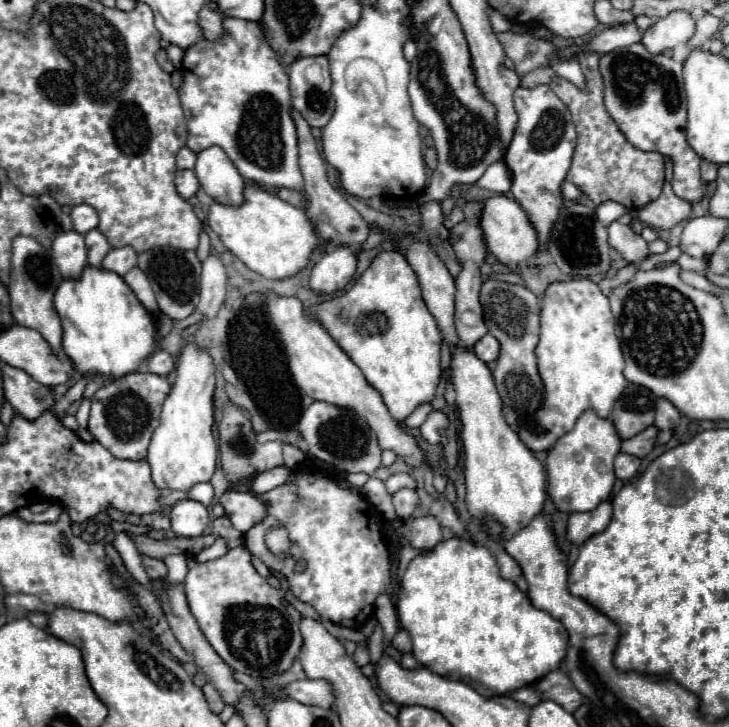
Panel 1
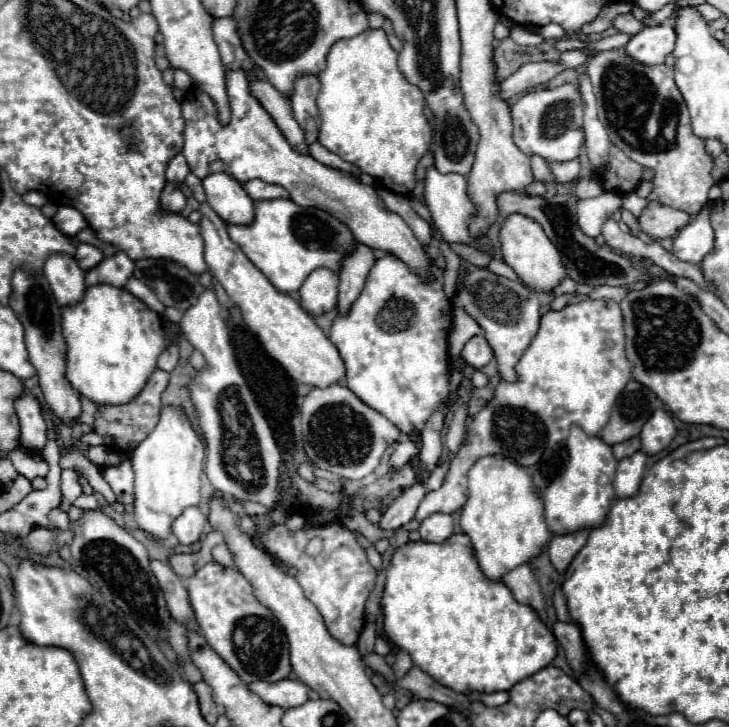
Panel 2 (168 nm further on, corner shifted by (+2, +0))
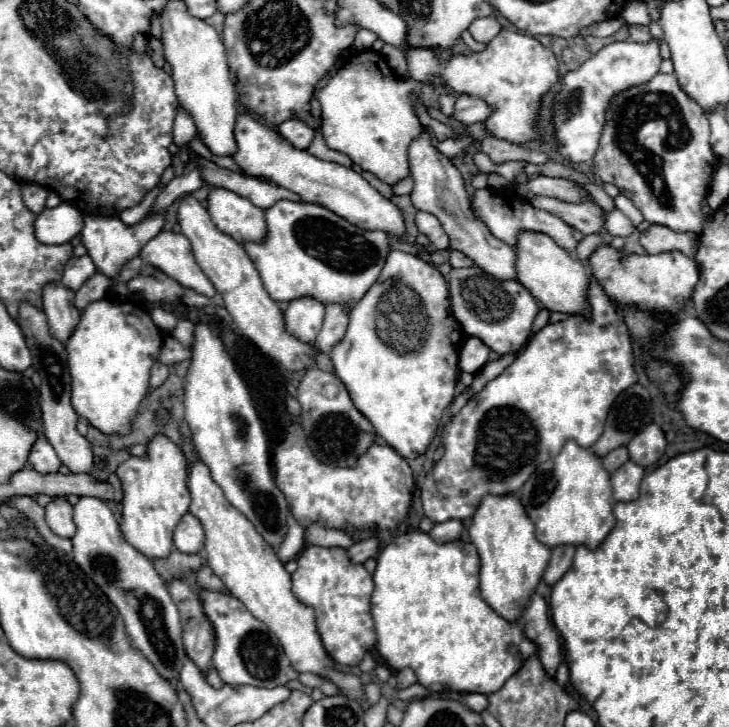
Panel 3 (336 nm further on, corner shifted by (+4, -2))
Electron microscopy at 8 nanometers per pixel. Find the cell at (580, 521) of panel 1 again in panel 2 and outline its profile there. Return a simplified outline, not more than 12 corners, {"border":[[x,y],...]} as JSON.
{"border":[[587,529],[555,535],[549,559],[563,573],[587,541]]}

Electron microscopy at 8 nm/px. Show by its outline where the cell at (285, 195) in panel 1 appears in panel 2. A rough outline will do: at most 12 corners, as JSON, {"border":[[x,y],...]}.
{"border":[[261,179],[243,183],[253,201],[289,197],[281,185]]}

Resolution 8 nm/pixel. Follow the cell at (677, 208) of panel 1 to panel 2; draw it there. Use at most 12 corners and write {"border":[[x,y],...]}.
{"border":[[651,201],[639,227],[651,239],[673,239],[691,217]]}

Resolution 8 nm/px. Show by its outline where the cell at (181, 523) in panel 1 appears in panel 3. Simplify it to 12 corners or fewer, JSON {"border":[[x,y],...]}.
{"border":[[185,513],[173,533],[181,553],[199,553],[203,527]]}

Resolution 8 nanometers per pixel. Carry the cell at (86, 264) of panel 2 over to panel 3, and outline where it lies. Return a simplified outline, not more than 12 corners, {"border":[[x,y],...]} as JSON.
{"border":[[89,255],[71,257],[61,281],[73,291],[97,267]]}

